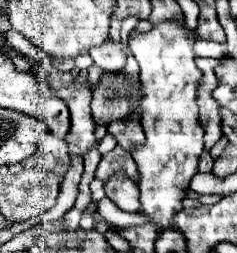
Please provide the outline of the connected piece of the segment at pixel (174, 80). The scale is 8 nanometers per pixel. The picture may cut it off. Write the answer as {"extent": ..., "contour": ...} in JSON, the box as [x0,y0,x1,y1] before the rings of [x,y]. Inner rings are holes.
{"extent":[128,21,204,233],"contour":[[[176,21],[158,23],[158,25],[154,25],[154,29],[148,31],[148,33],[132,33],[132,35],[130,35],[130,41],[128,41],[132,55],[134,55],[137,60],[140,69],[139,78],[140,85],[142,85],[140,123],[142,123],[142,129],[144,129],[144,135],[146,135],[144,143],[132,145],[132,157],[134,157],[136,165],[138,165],[138,177],[140,177],[140,179],[138,179],[138,187],[140,187],[140,209],[138,209],[138,213],[146,215],[146,217],[150,219],[150,223],[158,227],[158,233],[160,233],[162,229],[172,229],[172,217],[174,217],[178,211],[182,211],[182,199],[186,197],[186,191],[188,191],[188,187],[190,187],[190,179],[198,173],[198,159],[200,159],[200,153],[204,151],[204,141],[202,141],[204,129],[202,129],[202,125],[198,123],[198,105],[196,105],[196,87],[198,87],[200,77],[202,77],[202,71],[200,71],[200,69],[196,67],[196,63],[194,63],[194,51],[192,51],[192,49],[194,49],[194,41],[196,41],[196,37],[192,35],[192,31],[190,31],[186,25],[180,25],[180,23],[176,23]]]}

